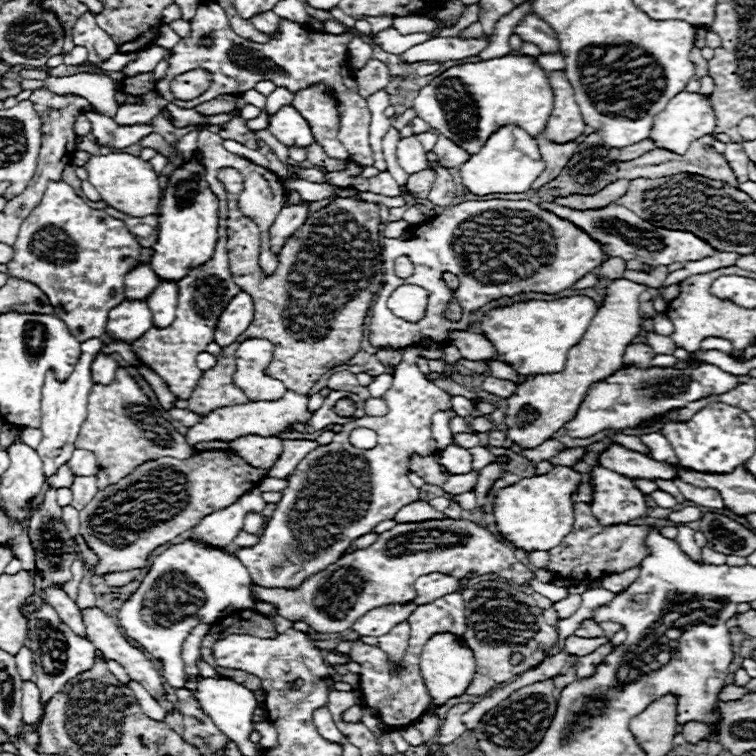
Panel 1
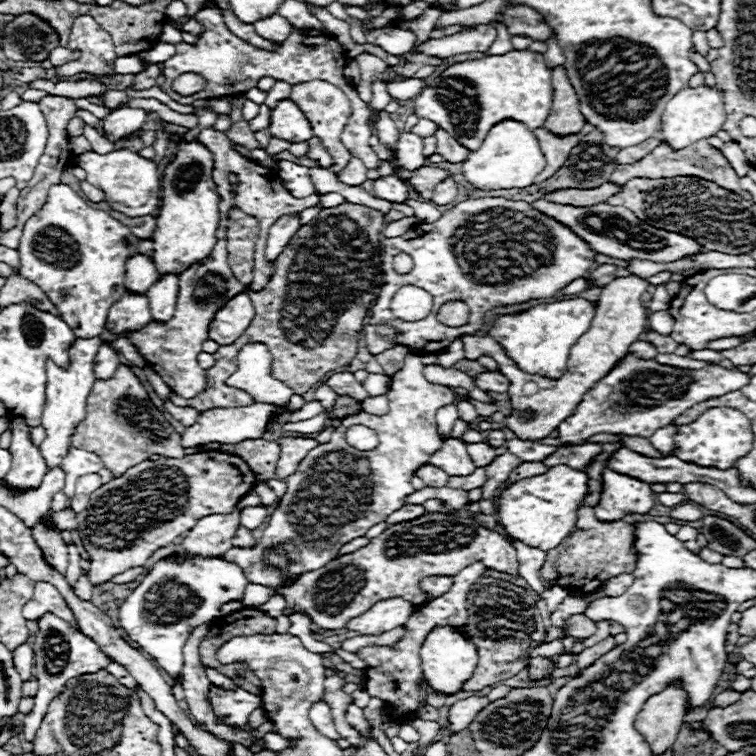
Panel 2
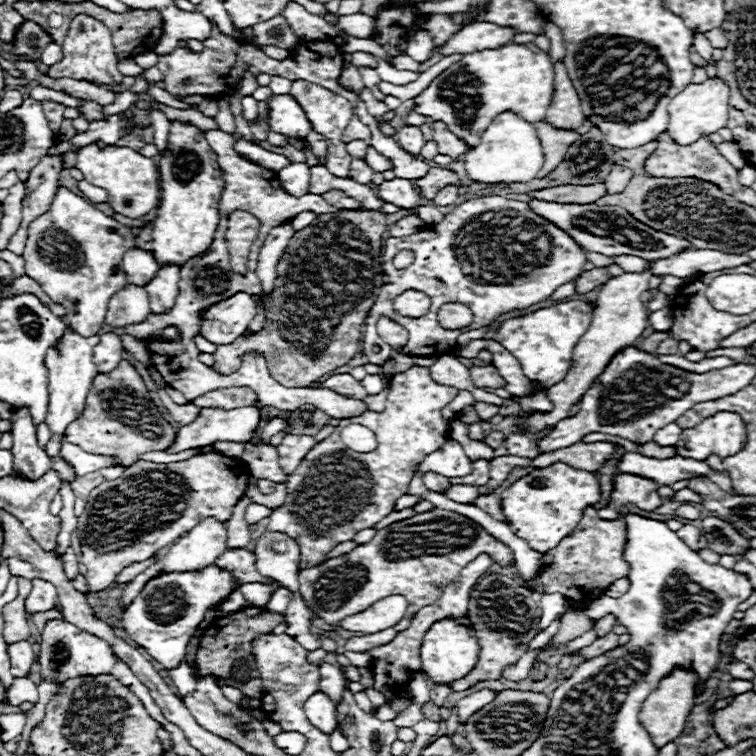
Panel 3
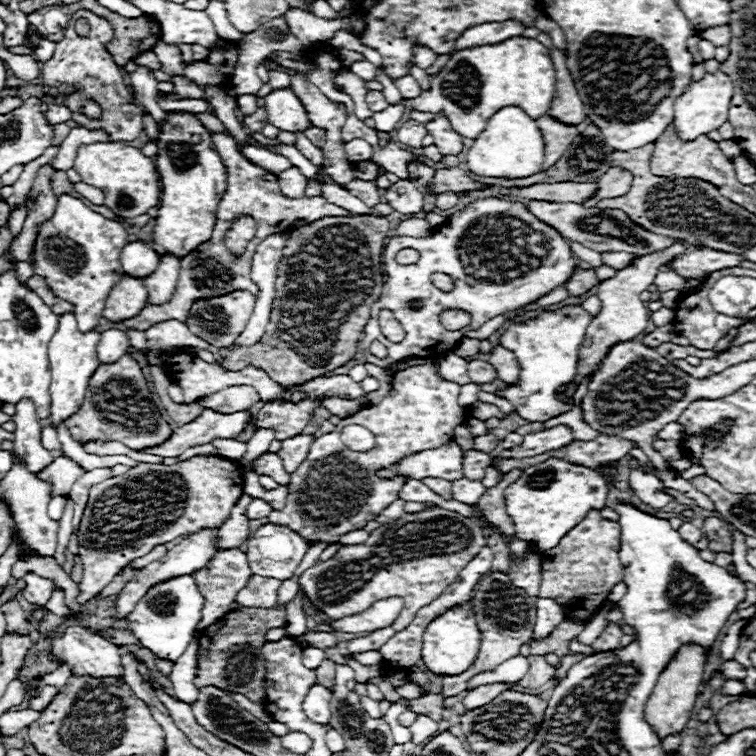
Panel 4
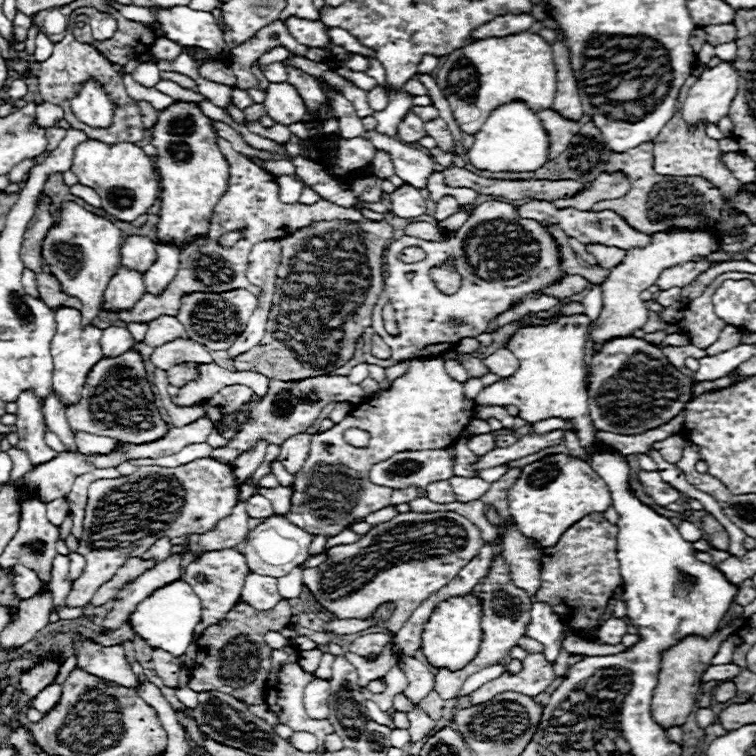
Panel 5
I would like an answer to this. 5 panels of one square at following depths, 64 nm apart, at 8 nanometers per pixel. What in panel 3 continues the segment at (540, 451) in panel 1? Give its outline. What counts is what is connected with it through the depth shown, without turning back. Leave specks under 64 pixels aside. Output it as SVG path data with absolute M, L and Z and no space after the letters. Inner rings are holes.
M520 433L508 435L502 446L506 448L507 454L522 456L522 458L536 458L536 456L542 454L538 450L534 438L528 438L528 436Z

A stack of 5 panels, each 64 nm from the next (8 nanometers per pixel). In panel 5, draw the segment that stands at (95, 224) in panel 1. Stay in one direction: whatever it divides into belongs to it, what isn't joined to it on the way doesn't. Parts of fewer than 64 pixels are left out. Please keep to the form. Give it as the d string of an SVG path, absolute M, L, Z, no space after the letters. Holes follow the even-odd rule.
M62 202L60 222L56 222L42 240L42 258L48 264L48 274L60 282L62 292L82 302L82 328L92 324L100 314L104 290L120 264L122 242L122 232L110 220L88 212L76 202Z

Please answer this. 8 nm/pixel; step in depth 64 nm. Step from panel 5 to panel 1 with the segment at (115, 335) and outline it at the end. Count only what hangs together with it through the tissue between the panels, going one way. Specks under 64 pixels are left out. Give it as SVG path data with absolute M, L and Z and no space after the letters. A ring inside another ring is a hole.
M98 354L94 358L94 364L92 364L92 380L94 384L110 384L114 380L114 374L118 370L118 364L112 356L106 356L106 354Z

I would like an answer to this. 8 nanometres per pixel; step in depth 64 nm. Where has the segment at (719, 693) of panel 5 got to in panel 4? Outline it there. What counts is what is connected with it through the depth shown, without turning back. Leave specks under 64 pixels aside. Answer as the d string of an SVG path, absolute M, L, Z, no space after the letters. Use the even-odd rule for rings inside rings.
M726 680L724 686L722 686L722 694L734 694L734 696L740 696L746 692L746 686L742 680Z

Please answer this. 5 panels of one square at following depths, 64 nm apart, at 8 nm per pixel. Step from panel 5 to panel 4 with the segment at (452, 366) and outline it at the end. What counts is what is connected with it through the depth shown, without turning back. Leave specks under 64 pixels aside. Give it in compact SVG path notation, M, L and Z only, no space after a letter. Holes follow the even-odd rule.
M450 352L450 354L442 356L442 358L436 362L436 366L438 366L438 372L440 372L440 376L442 376L444 380L456 382L456 384L460 384L460 386L470 384L470 378L468 378L468 362L466 362L464 358L458 358L456 354Z

